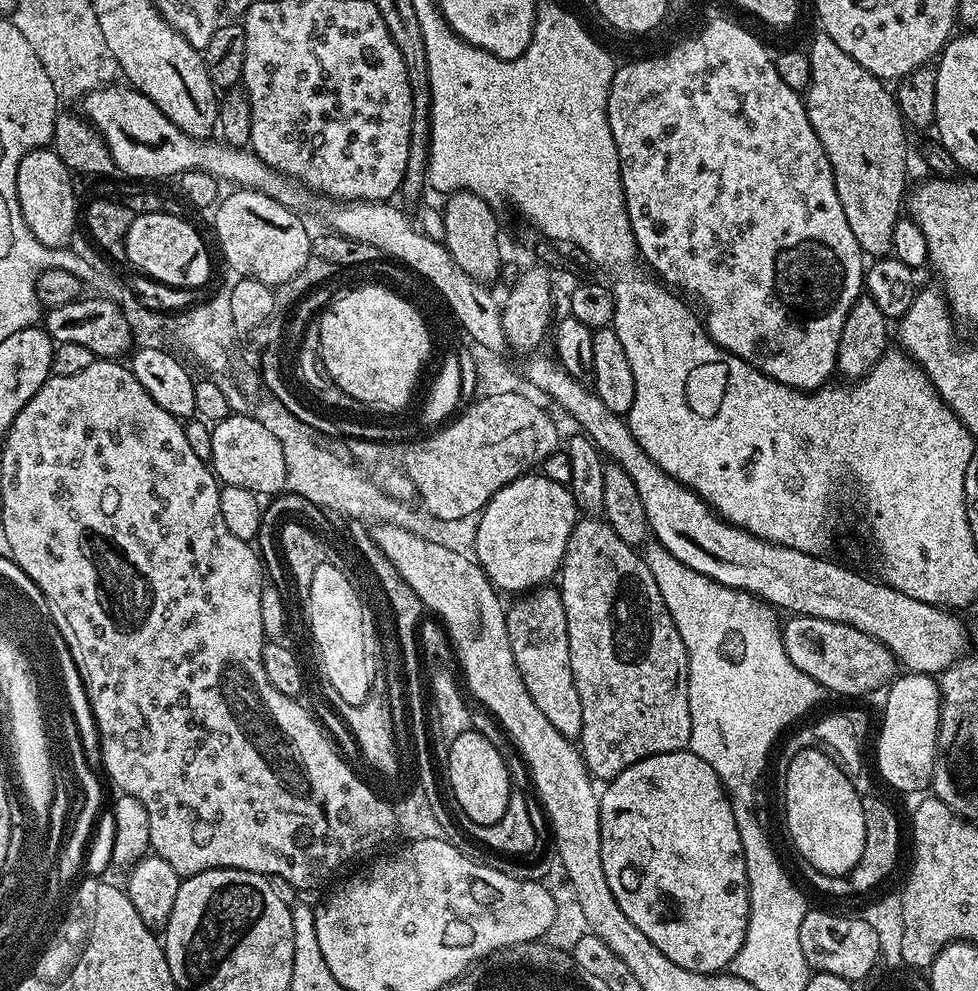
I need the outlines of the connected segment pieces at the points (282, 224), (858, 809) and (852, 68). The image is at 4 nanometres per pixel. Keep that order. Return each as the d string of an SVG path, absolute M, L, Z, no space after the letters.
M236 188L222 200L223 198L217 203L219 206L214 214L214 228L224 258L236 272L235 275L242 278L252 277L256 281L275 287L292 279L304 268L312 253L312 236L297 213L274 201L274 198L262 194L261 191Z
M802 748L793 753L792 761L784 772L784 820L788 823L792 844L800 851L799 859L810 862L814 870L830 876L847 877L859 862L863 843L866 842L862 797L856 792L850 778L826 753L817 748Z
M817 31L806 51L810 58L810 82L803 97L804 109L810 118L810 126L814 126L814 134L818 134L818 142L822 142L822 150L826 150L830 158L838 202L842 202L846 222L850 222L850 230L854 238L858 238L858 246L865 257L887 256L892 251L894 226L902 218L902 205L909 187L908 136L904 133L904 116L889 85L858 66L858 62L854 62L854 58L850 58L850 54L846 54L846 50L842 50L842 46L838 46L838 42L824 31Z

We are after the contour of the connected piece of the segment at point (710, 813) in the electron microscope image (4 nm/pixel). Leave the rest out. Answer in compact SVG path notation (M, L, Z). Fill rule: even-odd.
M690 750L667 752L646 758L642 762L634 762L622 774L618 774L613 780L603 785L600 797L600 841L602 842L602 870L606 874L606 882L610 882L610 890L622 906L622 914L670 958L678 966L682 966L691 972L703 972L716 974L727 969L732 959L738 954L742 942L746 938L748 929L748 879L746 878L746 862L742 854L742 838L738 838L738 826L734 822L734 810L732 802L728 799L718 774L710 766L710 762L702 762L698 754Z

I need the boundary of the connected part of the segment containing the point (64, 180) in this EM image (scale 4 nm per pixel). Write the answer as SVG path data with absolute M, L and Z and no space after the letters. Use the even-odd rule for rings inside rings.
M45 146L27 152L18 162L16 175L16 193L18 206L22 210L22 218L26 218L26 226L42 242L51 248L63 248L68 239L76 232L76 188L72 185L73 173L58 158L51 147Z

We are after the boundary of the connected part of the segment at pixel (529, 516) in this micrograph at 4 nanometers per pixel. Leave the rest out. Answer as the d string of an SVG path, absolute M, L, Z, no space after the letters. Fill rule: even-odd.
M525 474L499 488L480 513L474 559L488 575L493 588L504 594L527 594L547 585L551 581L548 579L551 576L553 579L559 573L560 566L564 563L566 542L570 542L570 534L577 519L576 500L565 485L550 482L550 478L543 474Z

